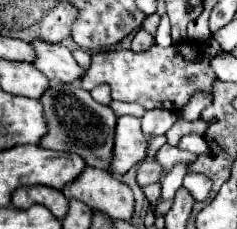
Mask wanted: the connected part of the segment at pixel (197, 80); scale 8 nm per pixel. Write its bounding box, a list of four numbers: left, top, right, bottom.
[77,40,217,112]

